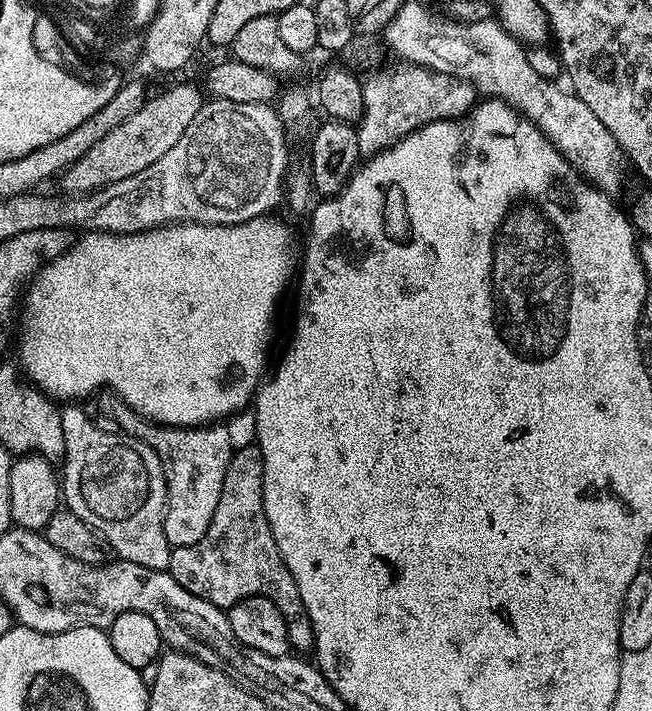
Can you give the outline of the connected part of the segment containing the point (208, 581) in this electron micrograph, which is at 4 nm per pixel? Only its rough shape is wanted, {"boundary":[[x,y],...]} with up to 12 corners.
{"boundary":[[262,450],[232,453],[210,530],[166,570],[225,610],[270,598],[289,645],[314,626],[262,502]]}

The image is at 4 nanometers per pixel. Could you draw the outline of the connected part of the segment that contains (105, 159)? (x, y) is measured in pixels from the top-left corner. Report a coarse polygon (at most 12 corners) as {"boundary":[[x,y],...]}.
{"boundary":[[176,84],[63,173],[83,194],[158,162],[206,103]]}

